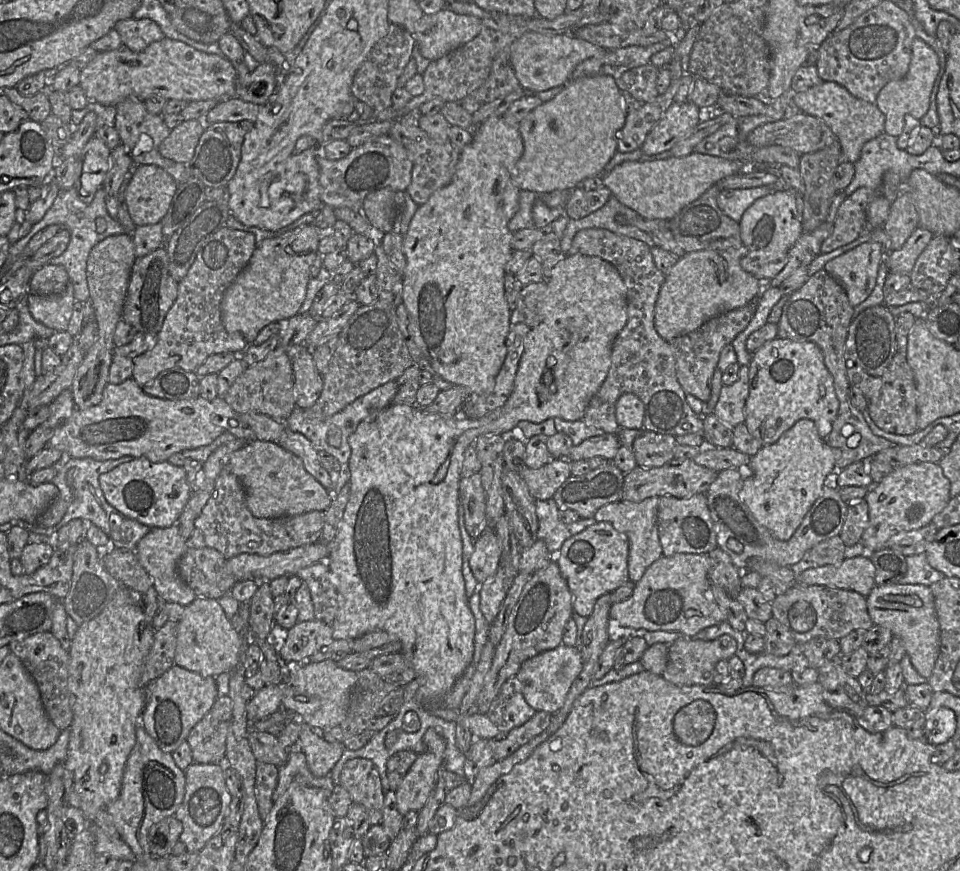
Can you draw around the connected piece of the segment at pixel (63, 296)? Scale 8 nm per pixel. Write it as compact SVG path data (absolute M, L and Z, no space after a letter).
M69 281L65 290L56 295L41 296L28 293L26 304L31 316L35 321L51 328L55 331L67 331L69 321L72 316L73 306L75 303L73 285Z

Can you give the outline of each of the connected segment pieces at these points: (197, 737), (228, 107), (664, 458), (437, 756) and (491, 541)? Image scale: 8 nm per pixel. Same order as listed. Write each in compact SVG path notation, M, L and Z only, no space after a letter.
M229 695L220 696L192 728L186 741L194 763L226 765L226 740L232 712L232 699Z
M238 97L219 101L205 117L205 124L216 122L239 122L248 120L255 122L259 113L260 106L250 102L245 102Z
M642 429L642 433L632 444L632 450L637 465L643 468L656 468L674 459L676 445L676 439L672 435Z
M429 728L423 735L423 742L426 751L418 754L417 759L396 789L397 808L402 816L411 810L419 812L424 807L435 784L438 768L443 763L446 749L445 739L434 728Z
M487 528L474 540L471 570L479 583L495 575L501 566L501 546L494 528Z

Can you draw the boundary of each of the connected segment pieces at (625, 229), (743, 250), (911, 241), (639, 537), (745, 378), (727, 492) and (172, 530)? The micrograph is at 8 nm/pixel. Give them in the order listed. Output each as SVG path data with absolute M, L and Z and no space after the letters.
M611 196L606 204L597 211L578 220L569 219L561 239L562 251L567 254L575 234L580 230L588 228L607 229L616 234L622 234L643 241L649 247L655 246L650 234L630 224L618 224L615 220L616 215L626 216L629 220L633 220L637 217L637 213L633 209L622 204L615 196Z
M742 245L739 248L720 250L701 250L685 253L677 263L665 275L665 281L660 289L655 305L655 329L666 341L693 332L700 328L710 319L740 308L754 299L765 287L764 283L755 278L752 274L744 271L740 260L746 256L748 249Z
M918 226L900 249L886 253L883 263L889 272L909 275L933 236L930 231Z
M649 497L641 502L621 500L601 507L594 515L597 522L608 522L629 539L628 574L630 581L637 583L646 570L660 557L663 549L658 535L659 497Z
M741 366L739 379L721 389L714 414L726 425L745 423L745 407L749 396L749 366Z
M748 466L721 471L706 493L707 505L715 526L717 545L729 555L733 564L742 572L748 570L749 561L752 559L764 559L779 566L790 567L801 561L815 545L840 535L849 504L842 500L838 489L823 486L822 496L810 508L793 536L787 541L777 539L754 518L740 499L744 480L751 476L752 469Z
M178 524L166 528L151 528L136 545L135 553L152 577L156 592L164 602L176 602L187 606L197 597L195 591L181 580L177 572L177 563L187 548L187 541L181 536Z

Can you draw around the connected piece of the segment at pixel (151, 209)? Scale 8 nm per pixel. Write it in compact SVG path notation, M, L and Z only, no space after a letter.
M138 165L125 193L136 226L152 225L165 217L178 183L161 167Z

